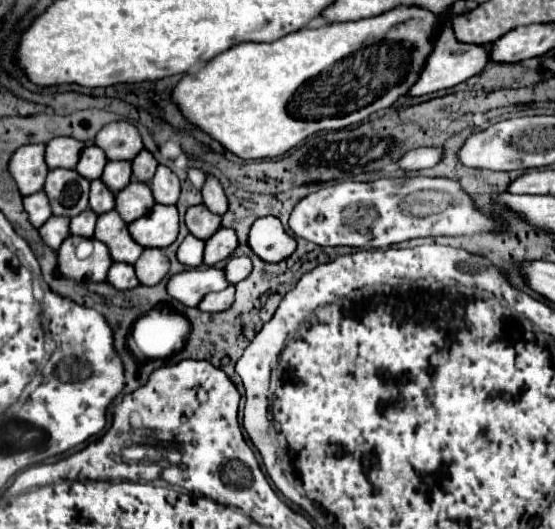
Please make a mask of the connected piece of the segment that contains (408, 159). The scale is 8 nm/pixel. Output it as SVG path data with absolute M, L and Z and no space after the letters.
M420 147L416 151L406 153L398 163L400 163L402 169L416 171L416 169L434 167L436 163L440 163L440 159L442 159L442 149L438 149L438 147Z

